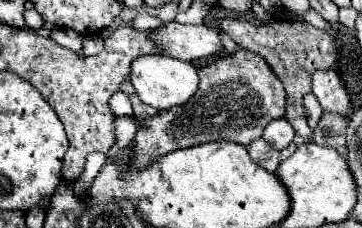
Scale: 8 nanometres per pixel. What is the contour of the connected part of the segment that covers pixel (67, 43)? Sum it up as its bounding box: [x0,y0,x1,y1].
[51,28,83,52]

